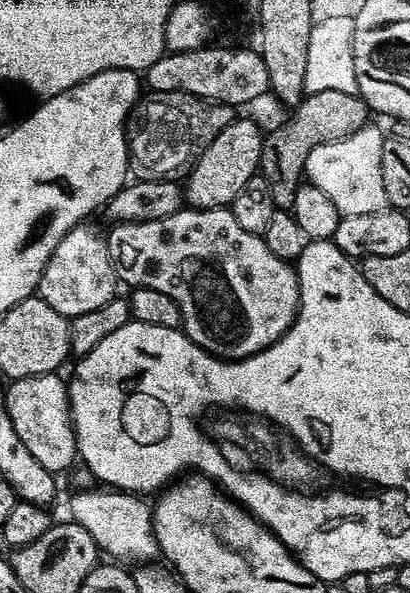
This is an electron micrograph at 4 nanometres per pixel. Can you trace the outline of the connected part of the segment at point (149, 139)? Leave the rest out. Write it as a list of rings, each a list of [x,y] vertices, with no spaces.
[[[179,90],[154,92],[149,96],[135,105],[124,127],[128,135],[128,170],[138,180],[170,178],[177,170],[185,171],[236,117],[235,107],[207,102]]]

